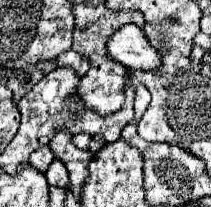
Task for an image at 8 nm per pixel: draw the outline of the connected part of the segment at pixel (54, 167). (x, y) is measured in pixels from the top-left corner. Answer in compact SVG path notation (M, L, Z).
M54 160L48 166L46 178L48 178L48 184L50 186L62 186L62 188L68 186L68 170L66 170L66 166L60 160Z

